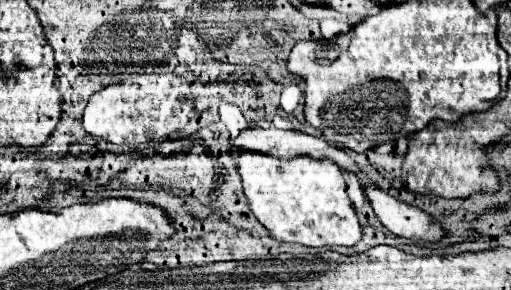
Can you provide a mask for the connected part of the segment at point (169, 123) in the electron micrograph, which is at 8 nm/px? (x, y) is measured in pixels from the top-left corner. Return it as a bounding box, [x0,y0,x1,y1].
[83,73,195,149]

